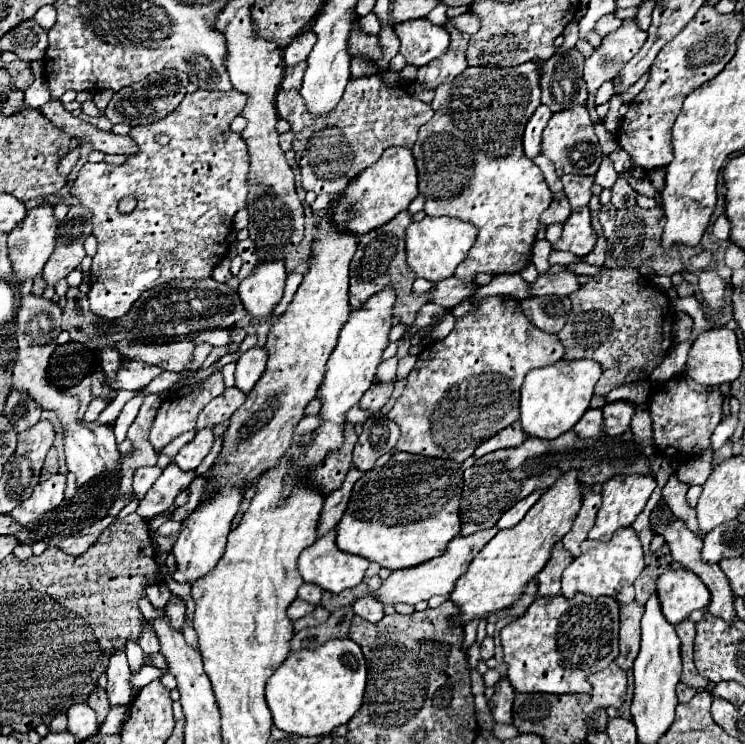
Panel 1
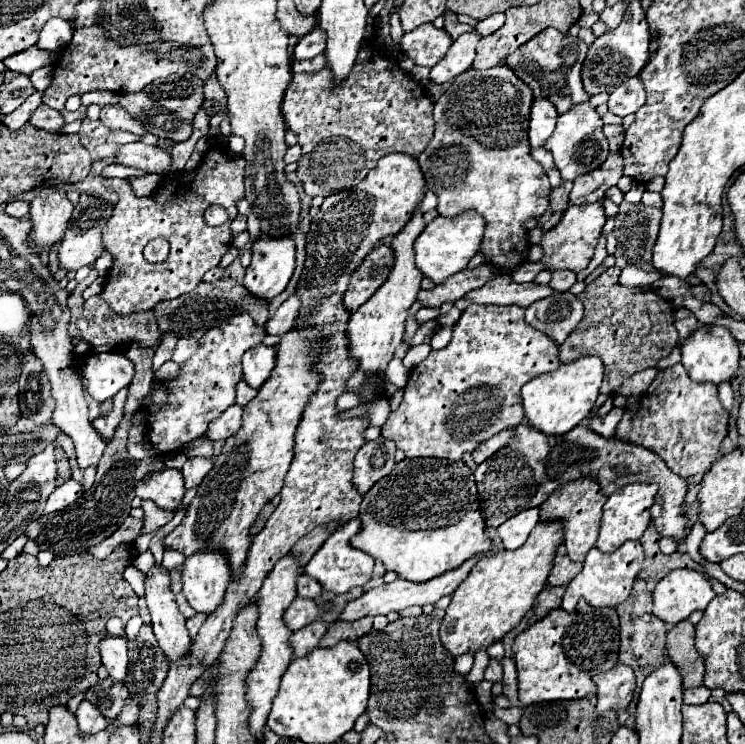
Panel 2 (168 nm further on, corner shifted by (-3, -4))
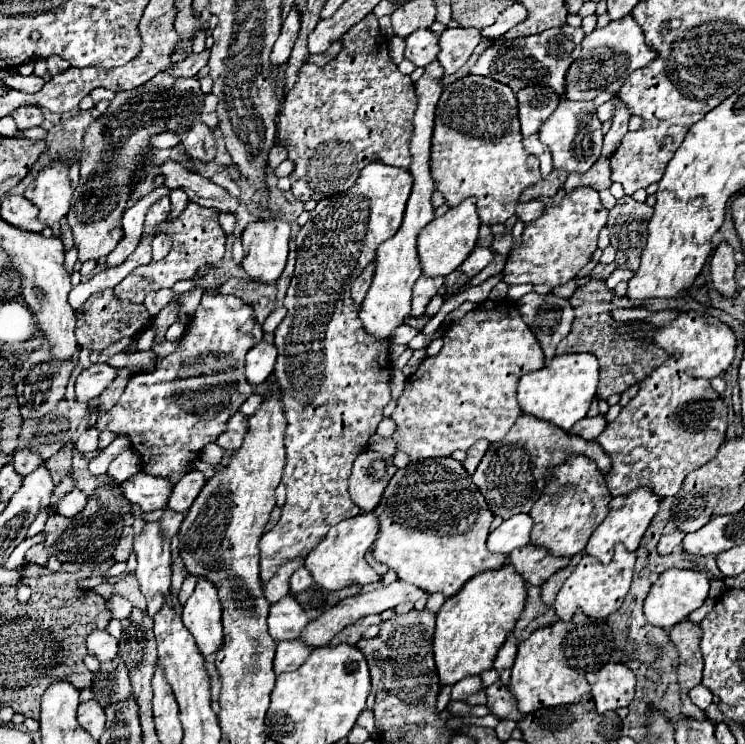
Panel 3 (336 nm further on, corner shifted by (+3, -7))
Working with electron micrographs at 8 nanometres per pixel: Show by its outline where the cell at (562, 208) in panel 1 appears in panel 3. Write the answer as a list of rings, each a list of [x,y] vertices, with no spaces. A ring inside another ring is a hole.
[[[554,169],[546,179],[540,179],[532,189],[524,191],[520,197],[520,203],[528,203],[530,199],[550,199],[558,193],[558,189],[564,185],[568,173]]]

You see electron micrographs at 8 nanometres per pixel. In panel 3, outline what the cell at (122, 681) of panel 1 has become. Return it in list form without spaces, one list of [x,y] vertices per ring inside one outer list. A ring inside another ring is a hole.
[[[94,629],[86,637],[86,647],[88,647],[88,655],[96,657],[100,663],[116,659],[118,655],[118,641],[106,629]]]

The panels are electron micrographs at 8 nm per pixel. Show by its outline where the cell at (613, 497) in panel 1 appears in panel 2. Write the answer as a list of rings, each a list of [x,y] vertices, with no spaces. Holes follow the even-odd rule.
[[[634,482],[616,490],[604,504],[604,516],[602,516],[602,526],[600,526],[596,548],[602,552],[616,552],[626,540],[640,540],[640,536],[644,534],[644,530],[648,528],[652,520],[650,508],[654,504],[656,490],[658,490],[656,484],[642,484],[642,482]]]

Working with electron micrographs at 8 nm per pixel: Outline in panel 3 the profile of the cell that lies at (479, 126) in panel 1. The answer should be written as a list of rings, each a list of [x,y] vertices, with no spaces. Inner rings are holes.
[[[466,75],[450,83],[436,105],[430,173],[448,207],[476,197],[482,223],[496,225],[510,219],[522,191],[540,179],[538,159],[522,147],[516,93],[482,75]]]

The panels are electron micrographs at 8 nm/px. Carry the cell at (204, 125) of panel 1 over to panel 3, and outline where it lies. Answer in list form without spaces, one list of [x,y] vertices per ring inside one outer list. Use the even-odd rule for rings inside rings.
[[[188,203],[188,207],[180,213],[180,217],[162,221],[156,227],[156,235],[160,235],[160,233],[170,235],[172,237],[172,251],[162,261],[156,261],[156,263],[152,261],[148,265],[136,267],[128,277],[124,277],[114,287],[114,295],[122,301],[142,303],[146,299],[146,295],[150,295],[154,291],[170,289],[180,279],[192,279],[200,265],[218,263],[224,257],[224,249],[226,249],[226,235],[218,223],[218,215],[220,215],[218,209],[206,209],[196,203]]]

